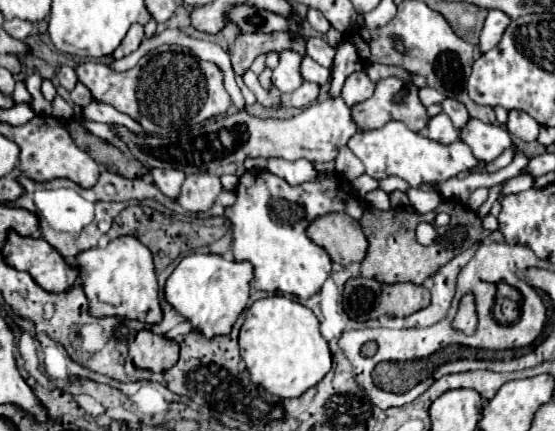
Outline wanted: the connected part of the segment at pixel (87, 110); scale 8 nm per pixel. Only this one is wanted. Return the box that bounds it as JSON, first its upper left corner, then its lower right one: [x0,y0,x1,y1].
[81,99,145,133]

